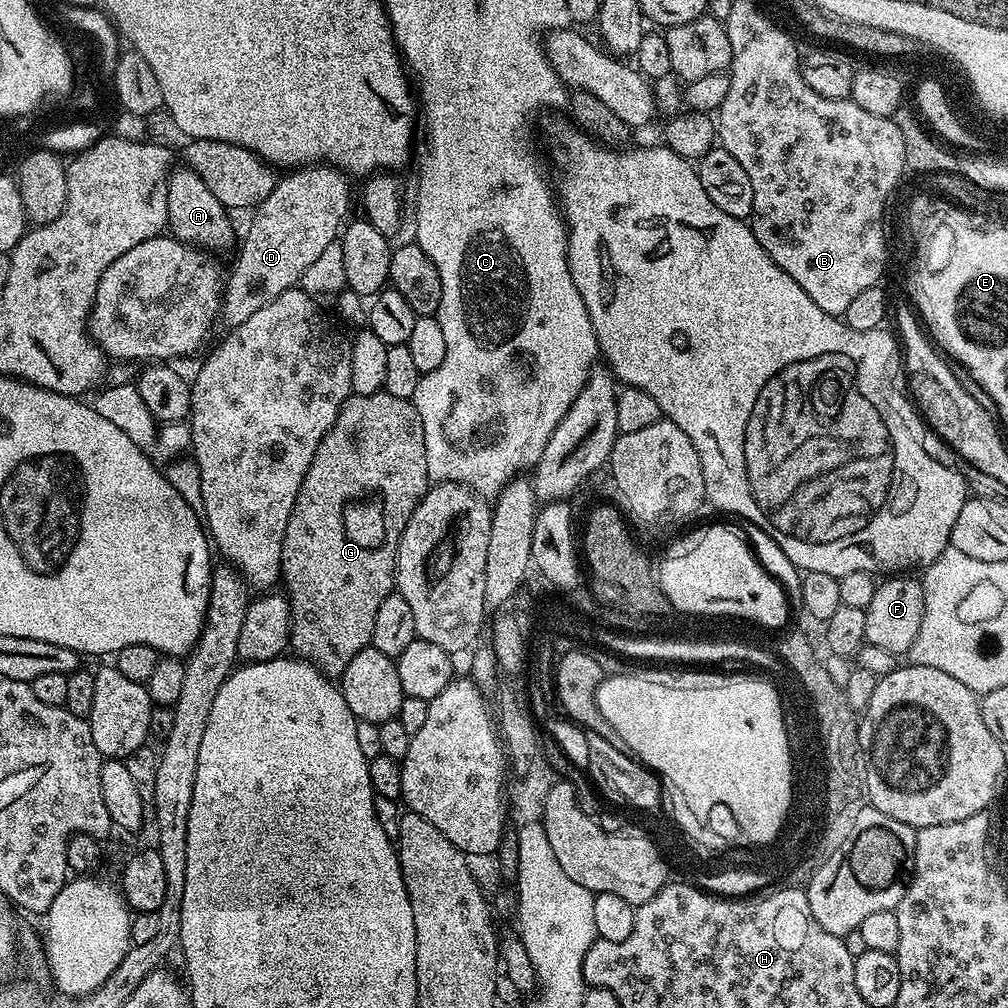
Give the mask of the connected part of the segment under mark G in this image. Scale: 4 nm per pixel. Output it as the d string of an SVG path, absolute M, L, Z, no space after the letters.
M383 390L365 396L355 394L349 396L347 402L340 407L340 413L334 426L330 426L330 430L322 438L322 442L314 454L314 462L310 462L310 470L306 470L302 490L298 490L298 498L294 502L294 510L290 510L290 522L286 522L286 534L282 542L282 558L280 559L282 588L288 597L288 604L292 608L290 648L299 659L313 664L319 672L323 672L329 678L339 678L346 670L346 666L350 666L354 654L358 654L363 648L371 645L374 634L374 617L378 615L378 606L382 606L384 599L397 587L396 553L400 539L403 531L406 530L411 514L414 513L415 508L429 489L430 481L426 466L426 442L422 430L422 418L411 400L394 398L394 394Z

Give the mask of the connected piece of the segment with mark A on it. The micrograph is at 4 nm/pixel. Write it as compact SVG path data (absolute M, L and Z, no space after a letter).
M180 166L168 178L168 193L166 194L166 210L168 211L167 231L184 244L191 244L197 249L209 254L224 252L235 245L238 232L232 229L229 209L214 198L210 186L202 182L202 178L191 166Z

